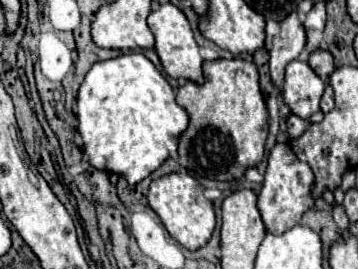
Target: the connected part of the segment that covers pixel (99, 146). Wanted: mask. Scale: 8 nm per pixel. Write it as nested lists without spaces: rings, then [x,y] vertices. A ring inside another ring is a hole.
[[[136,51],[90,67],[76,95],[76,117],[86,161],[94,169],[122,175],[130,185],[140,183],[168,157],[176,157],[178,137],[188,127],[188,113],[174,101],[164,75]]]

